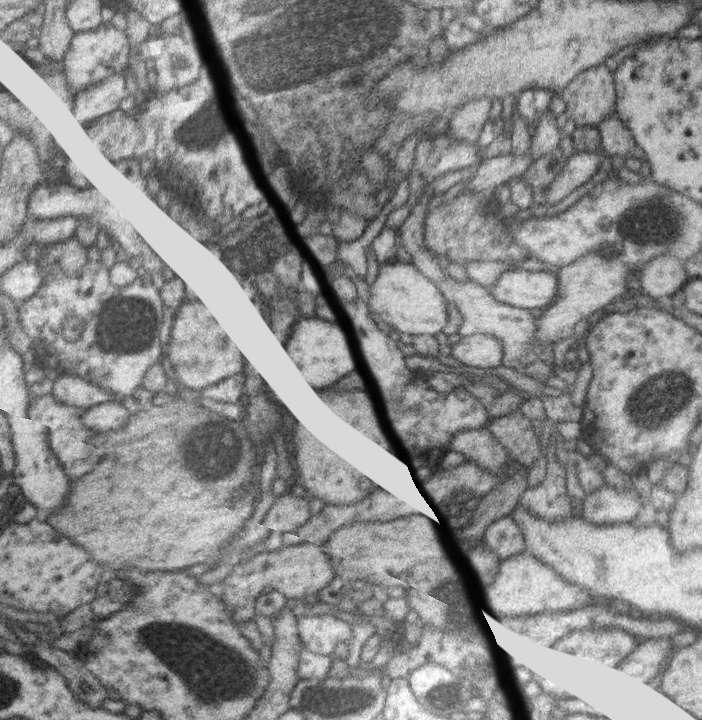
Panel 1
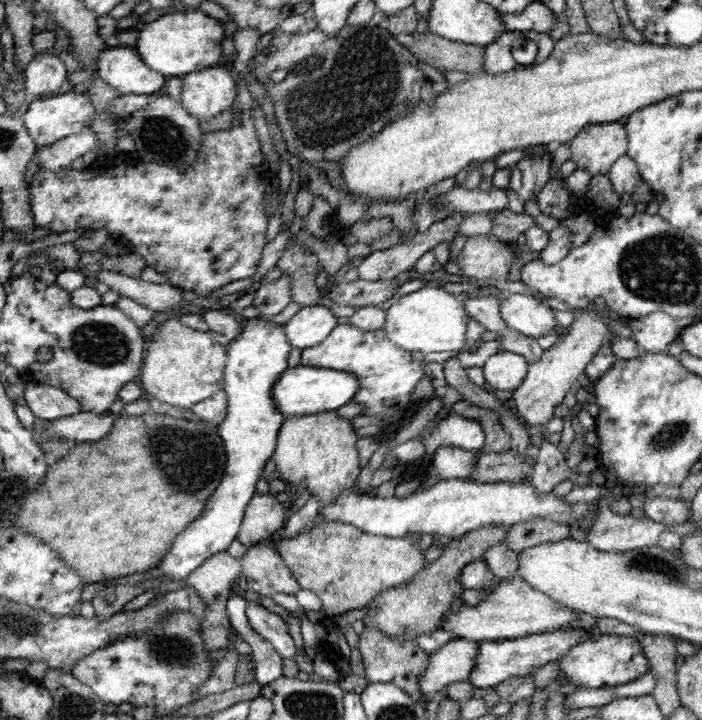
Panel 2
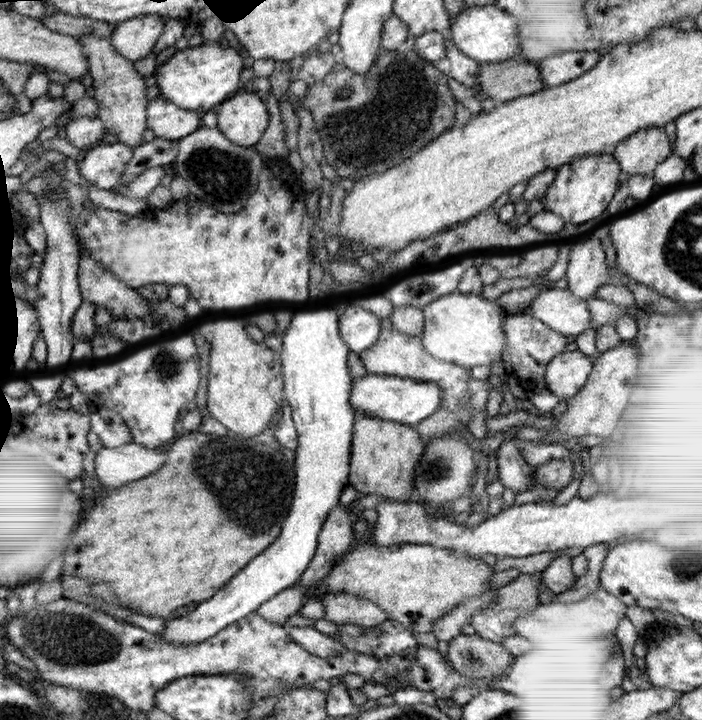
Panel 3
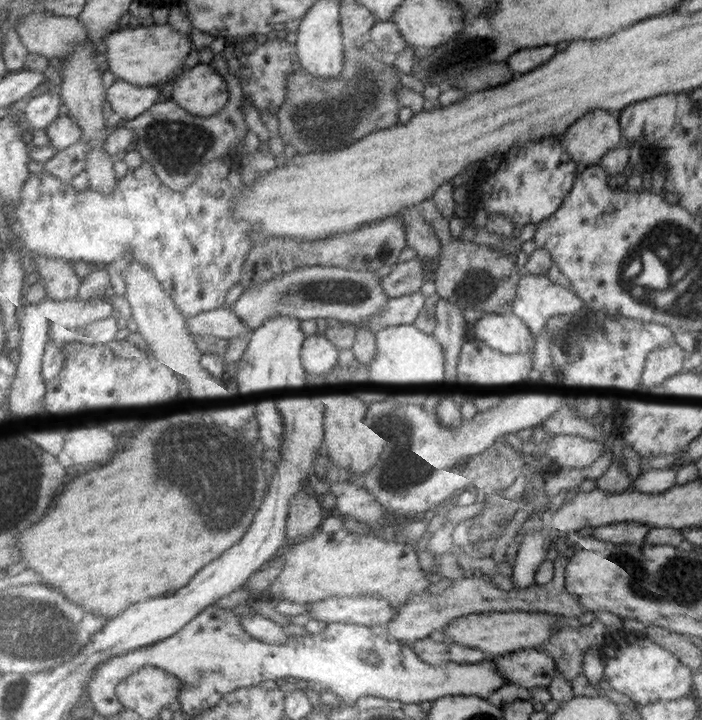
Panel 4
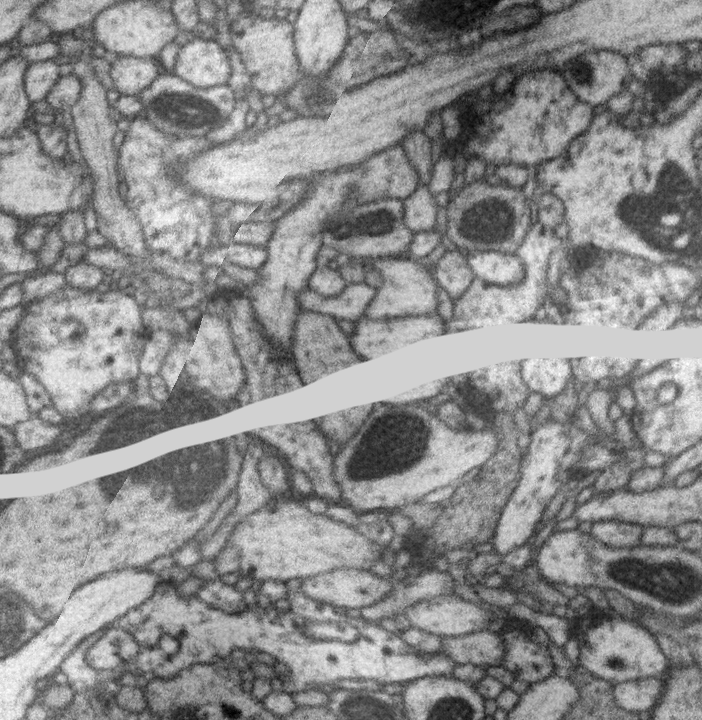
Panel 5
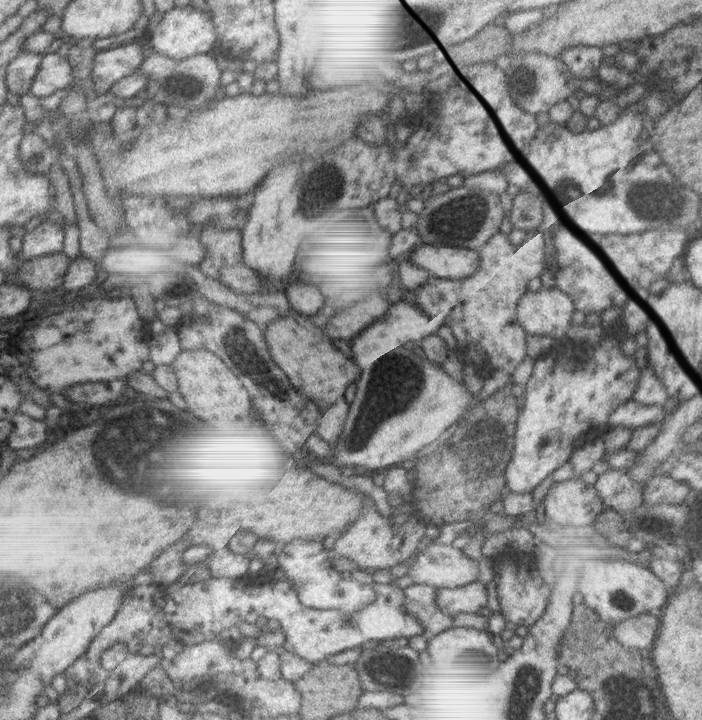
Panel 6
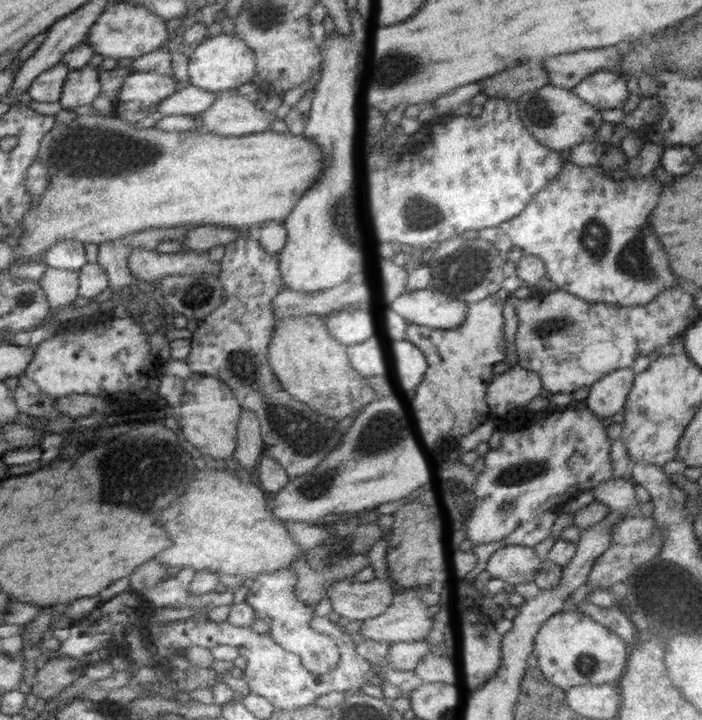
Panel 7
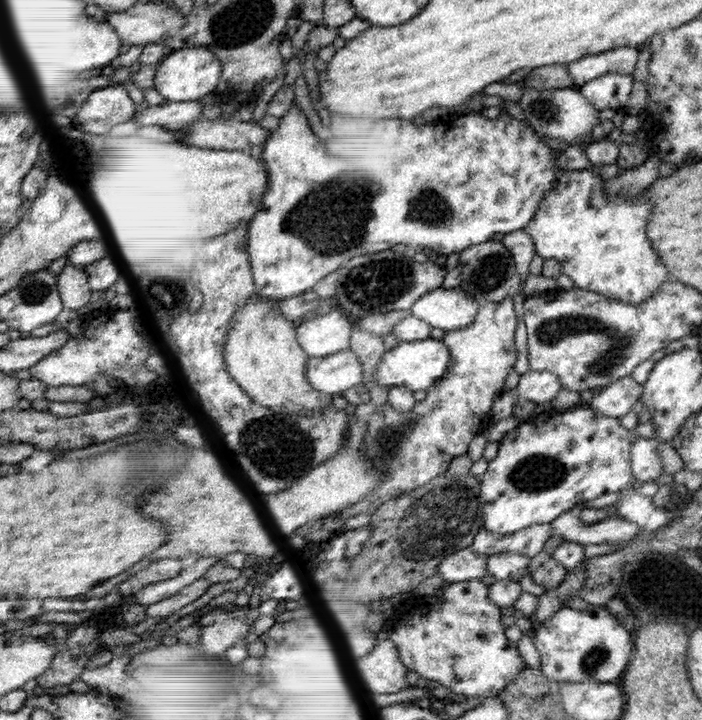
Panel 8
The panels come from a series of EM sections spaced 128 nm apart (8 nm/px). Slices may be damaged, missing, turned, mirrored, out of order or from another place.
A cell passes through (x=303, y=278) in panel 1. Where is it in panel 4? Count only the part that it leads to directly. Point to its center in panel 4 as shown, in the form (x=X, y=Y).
(x=319, y=354)

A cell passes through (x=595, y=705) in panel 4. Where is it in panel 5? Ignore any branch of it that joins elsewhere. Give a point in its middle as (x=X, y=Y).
(x=543, y=706)

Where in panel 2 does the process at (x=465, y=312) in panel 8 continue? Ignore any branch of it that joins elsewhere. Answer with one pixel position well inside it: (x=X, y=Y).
(x=529, y=315)

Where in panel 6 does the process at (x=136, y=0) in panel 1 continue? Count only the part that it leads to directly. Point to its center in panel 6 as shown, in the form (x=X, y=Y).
(x=110, y=66)

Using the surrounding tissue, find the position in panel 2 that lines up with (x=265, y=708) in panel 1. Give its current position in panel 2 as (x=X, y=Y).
(x=237, y=697)

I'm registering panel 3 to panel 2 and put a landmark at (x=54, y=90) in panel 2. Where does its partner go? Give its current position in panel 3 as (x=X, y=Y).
(x=96, y=138)

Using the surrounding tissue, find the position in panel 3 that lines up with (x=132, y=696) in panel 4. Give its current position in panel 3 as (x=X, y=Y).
(x=168, y=703)

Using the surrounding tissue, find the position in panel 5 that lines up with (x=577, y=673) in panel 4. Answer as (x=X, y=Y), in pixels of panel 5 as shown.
(x=550, y=655)

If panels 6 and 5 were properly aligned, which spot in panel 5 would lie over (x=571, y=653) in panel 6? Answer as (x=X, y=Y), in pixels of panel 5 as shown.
(x=564, y=709)

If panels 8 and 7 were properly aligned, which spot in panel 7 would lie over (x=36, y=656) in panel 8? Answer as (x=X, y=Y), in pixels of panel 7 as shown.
(x=35, y=659)

